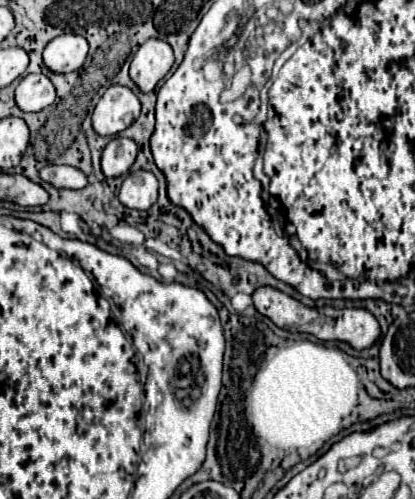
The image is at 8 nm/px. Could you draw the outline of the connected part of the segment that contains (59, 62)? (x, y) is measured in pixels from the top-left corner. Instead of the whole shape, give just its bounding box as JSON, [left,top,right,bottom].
[43,35,87,73]

